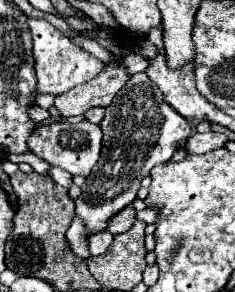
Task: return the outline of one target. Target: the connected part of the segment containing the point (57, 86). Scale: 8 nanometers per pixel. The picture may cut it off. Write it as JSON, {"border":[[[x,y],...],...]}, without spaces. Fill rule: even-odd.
{"border":[[[28,19],[28,25],[34,39],[34,59],[36,59],[36,77],[38,77],[36,93],[60,95],[60,93],[70,91],[70,87],[76,87],[82,81],[90,81],[92,75],[98,75],[100,65],[102,65],[100,59],[76,47],[68,37],[56,37],[60,33],[48,21]]]}

